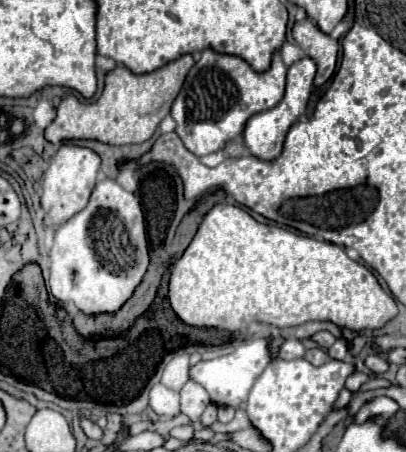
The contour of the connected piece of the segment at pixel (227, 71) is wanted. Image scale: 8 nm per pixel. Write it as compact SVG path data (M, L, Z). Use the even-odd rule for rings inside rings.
M206 49L198 63L190 69L170 115L176 121L176 133L184 147L196 157L204 157L214 151L222 151L230 139L242 137L246 121L252 115L272 109L282 101L284 87L286 65L282 63L280 53L274 53L272 67L268 71L258 73L240 57L220 55Z

